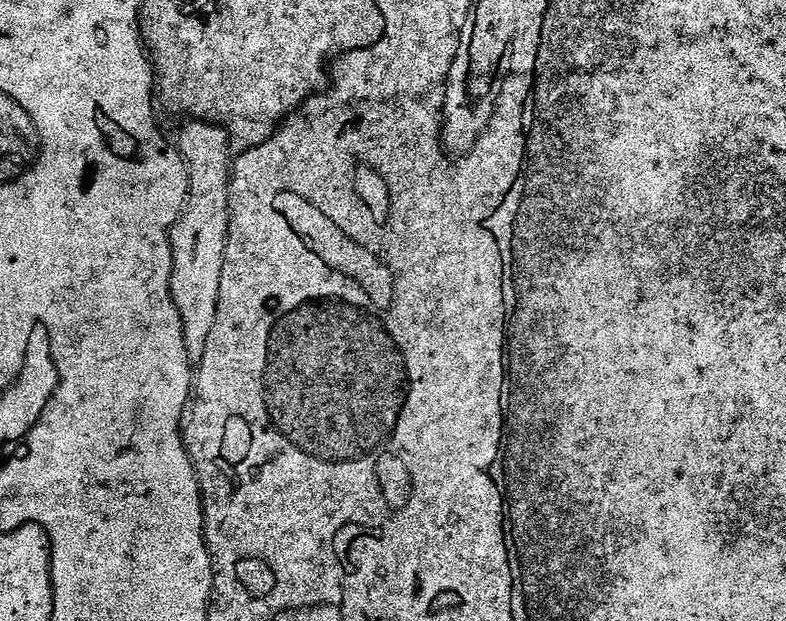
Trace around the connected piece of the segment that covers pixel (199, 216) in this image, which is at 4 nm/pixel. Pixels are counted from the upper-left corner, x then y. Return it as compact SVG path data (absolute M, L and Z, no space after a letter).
M189 119L180 128L178 147L188 166L188 205L172 227L172 297L178 314L182 314L182 326L186 334L186 350L189 356L199 358L210 348L210 330L214 330L214 318L218 314L218 290L222 282L222 262L226 254L228 227L230 226L230 182L234 149L231 140L218 124L205 124L203 120Z

